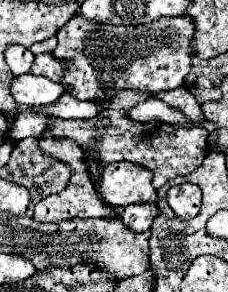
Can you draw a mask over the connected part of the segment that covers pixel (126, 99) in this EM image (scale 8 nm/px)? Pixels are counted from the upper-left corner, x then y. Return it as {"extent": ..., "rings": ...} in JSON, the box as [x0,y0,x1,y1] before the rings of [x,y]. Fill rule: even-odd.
{"extent":[43,90,209,188],"rings":[[[123,90],[113,100],[99,102],[107,108],[103,114],[99,114],[91,120],[63,120],[63,118],[57,118],[43,132],[43,136],[71,138],[81,148],[89,150],[89,154],[99,154],[101,164],[111,164],[111,162],[121,162],[121,160],[137,162],[137,164],[141,164],[141,166],[145,166],[153,172],[153,186],[161,188],[171,178],[191,174],[197,168],[197,164],[203,162],[203,158],[209,152],[209,148],[207,148],[209,132],[205,128],[199,128],[199,126],[181,128],[181,126],[173,126],[173,124],[165,124],[165,122],[139,124],[139,122],[129,120],[125,116],[125,112],[129,108],[133,108],[135,104],[147,100],[147,98],[149,98],[147,94],[133,92],[133,90]]]}

